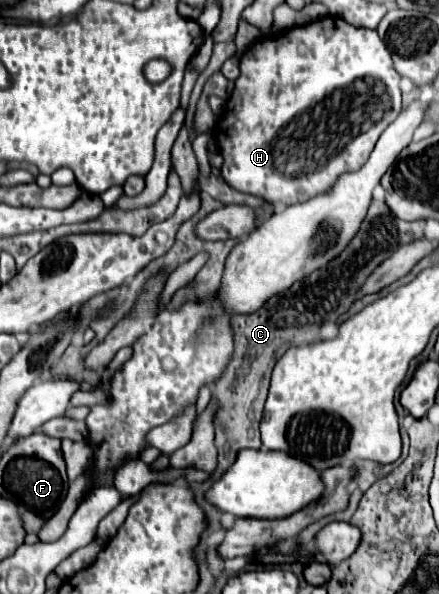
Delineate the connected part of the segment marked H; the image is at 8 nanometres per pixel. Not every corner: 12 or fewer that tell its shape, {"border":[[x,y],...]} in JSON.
{"border":[[375,30],[257,40],[213,136],[221,174],[305,202],[401,110]]}

